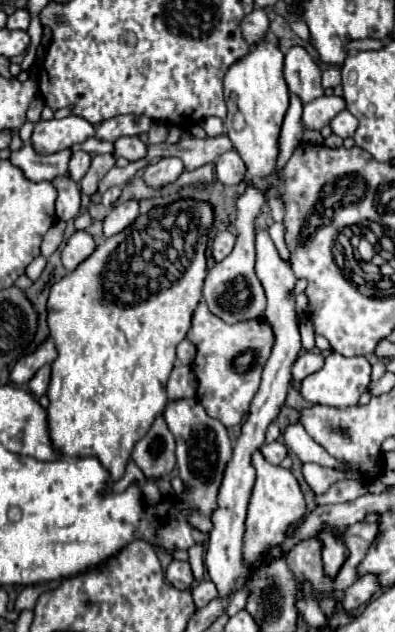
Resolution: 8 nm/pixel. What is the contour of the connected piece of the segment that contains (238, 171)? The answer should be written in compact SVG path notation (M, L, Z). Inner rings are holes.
M229 151L221 155L221 159L217 159L215 173L223 185L239 185L245 179L245 163L237 155L237 151Z

